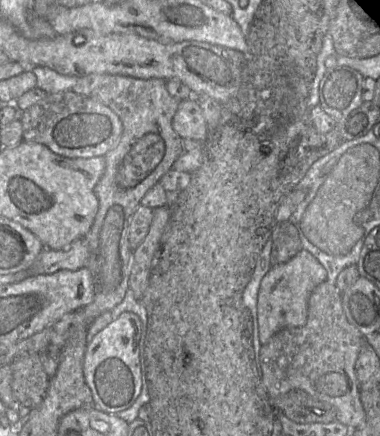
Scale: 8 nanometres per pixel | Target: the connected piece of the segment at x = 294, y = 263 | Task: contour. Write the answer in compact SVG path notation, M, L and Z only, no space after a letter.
M300 250L289 261L272 267L261 280L257 296L257 325L260 344L265 344L281 329L303 326L307 320L308 296L325 280L325 269L305 250Z

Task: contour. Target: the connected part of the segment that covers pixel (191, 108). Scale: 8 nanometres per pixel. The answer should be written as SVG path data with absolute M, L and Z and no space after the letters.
M193 96L180 101L172 118L172 128L181 139L207 140L209 129L203 111Z

